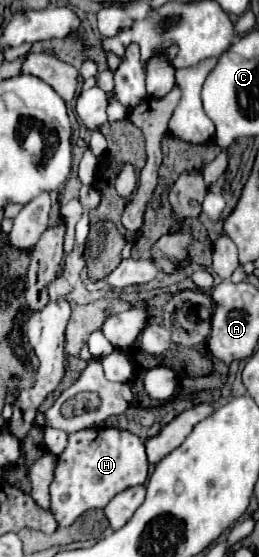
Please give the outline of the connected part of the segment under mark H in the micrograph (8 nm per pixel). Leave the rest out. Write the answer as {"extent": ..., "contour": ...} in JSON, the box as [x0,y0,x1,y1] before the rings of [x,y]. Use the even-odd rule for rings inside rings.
{"extent":[50,428,148,526],"contour":[[[90,428],[68,436],[68,446],[58,456],[54,482],[50,486],[50,510],[60,526],[70,526],[82,512],[106,508],[106,504],[122,490],[144,484],[148,478],[148,458],[144,442],[124,430]]]}

